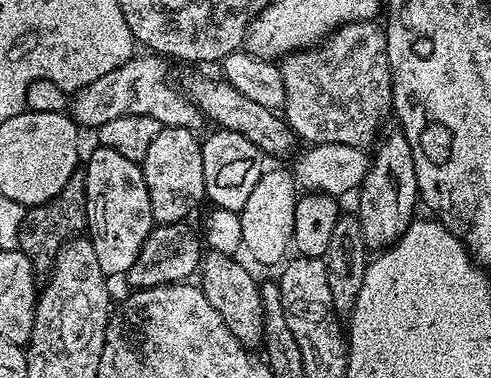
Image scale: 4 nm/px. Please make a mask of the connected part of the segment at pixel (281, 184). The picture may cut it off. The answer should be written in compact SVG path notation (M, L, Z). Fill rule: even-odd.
M279 168L268 169L260 176L247 203L240 212L242 249L259 264L280 265L287 250L290 251L294 232L294 208L297 205L297 187L292 173Z

